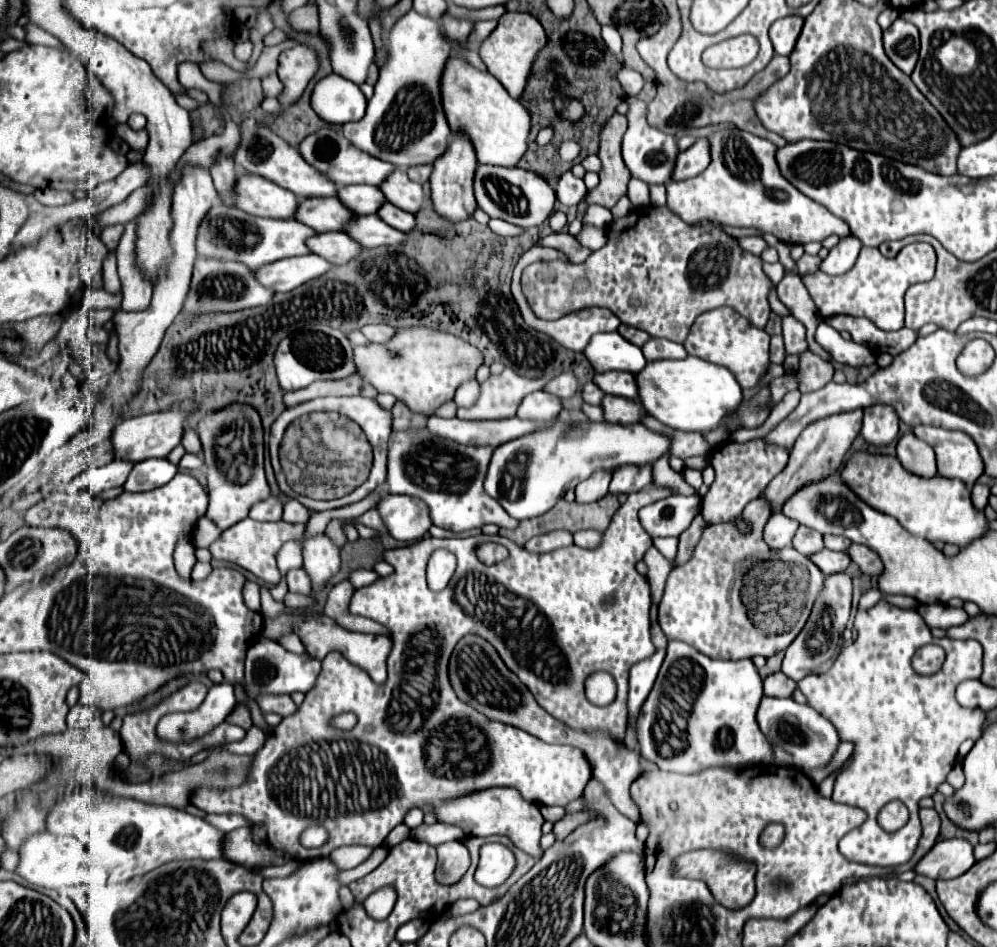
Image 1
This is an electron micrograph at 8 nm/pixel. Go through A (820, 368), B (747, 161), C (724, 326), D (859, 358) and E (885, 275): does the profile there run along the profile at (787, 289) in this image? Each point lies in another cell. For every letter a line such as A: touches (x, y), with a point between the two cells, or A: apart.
A: touches (819, 356)
B: touches (777, 238)
C: apart
D: touches (818, 343)
E: touches (812, 299)

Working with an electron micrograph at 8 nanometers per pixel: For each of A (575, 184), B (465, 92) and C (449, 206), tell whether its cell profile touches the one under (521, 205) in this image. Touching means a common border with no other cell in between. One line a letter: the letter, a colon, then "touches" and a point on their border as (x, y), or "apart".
A: touches (554, 192)
B: touches (497, 165)
C: touches (473, 188)

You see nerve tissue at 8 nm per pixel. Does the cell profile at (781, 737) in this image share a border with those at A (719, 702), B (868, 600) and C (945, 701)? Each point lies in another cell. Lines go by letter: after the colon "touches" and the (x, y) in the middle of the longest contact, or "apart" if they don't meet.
A: touches (762, 731)
B: apart
C: touches (827, 719)

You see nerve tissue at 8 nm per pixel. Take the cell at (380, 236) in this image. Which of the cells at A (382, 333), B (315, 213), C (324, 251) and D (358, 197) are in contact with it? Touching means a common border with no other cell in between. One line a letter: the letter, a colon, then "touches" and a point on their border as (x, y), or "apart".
A: apart
B: touches (350, 223)
C: touches (354, 239)
D: touches (366, 214)

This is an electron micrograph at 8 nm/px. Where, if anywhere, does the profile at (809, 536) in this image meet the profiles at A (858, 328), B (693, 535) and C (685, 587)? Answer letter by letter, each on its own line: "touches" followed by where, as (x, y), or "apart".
A: apart
B: apart
C: touches (800, 552)

